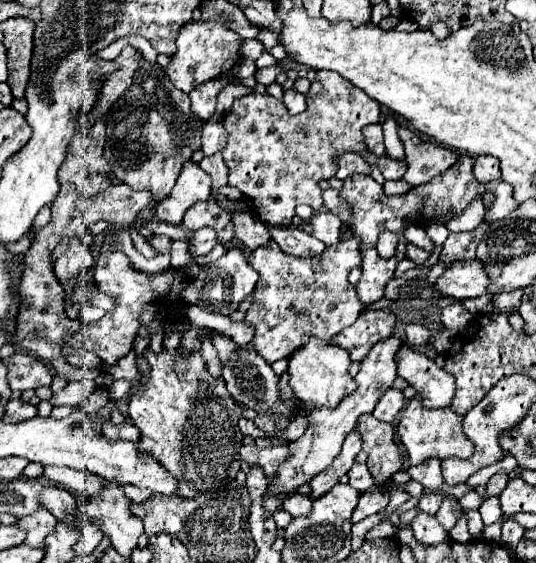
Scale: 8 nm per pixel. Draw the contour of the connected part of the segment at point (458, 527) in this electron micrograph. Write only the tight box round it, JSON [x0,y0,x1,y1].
[449,510,471,542]

